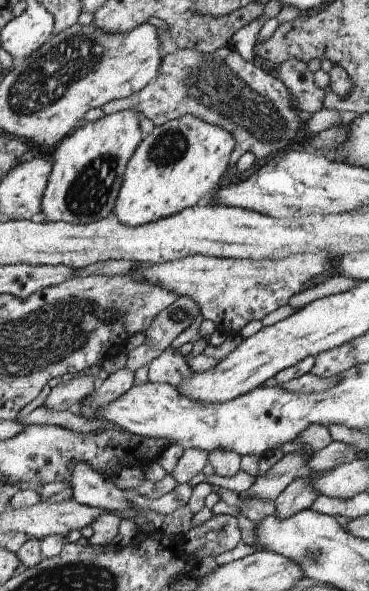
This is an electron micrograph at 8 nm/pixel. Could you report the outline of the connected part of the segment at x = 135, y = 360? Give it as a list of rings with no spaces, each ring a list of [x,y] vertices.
[[[178,297],[154,317],[152,324],[144,331],[144,342],[127,353],[126,367],[136,372],[139,368],[148,366],[199,314],[198,305],[190,297]]]

